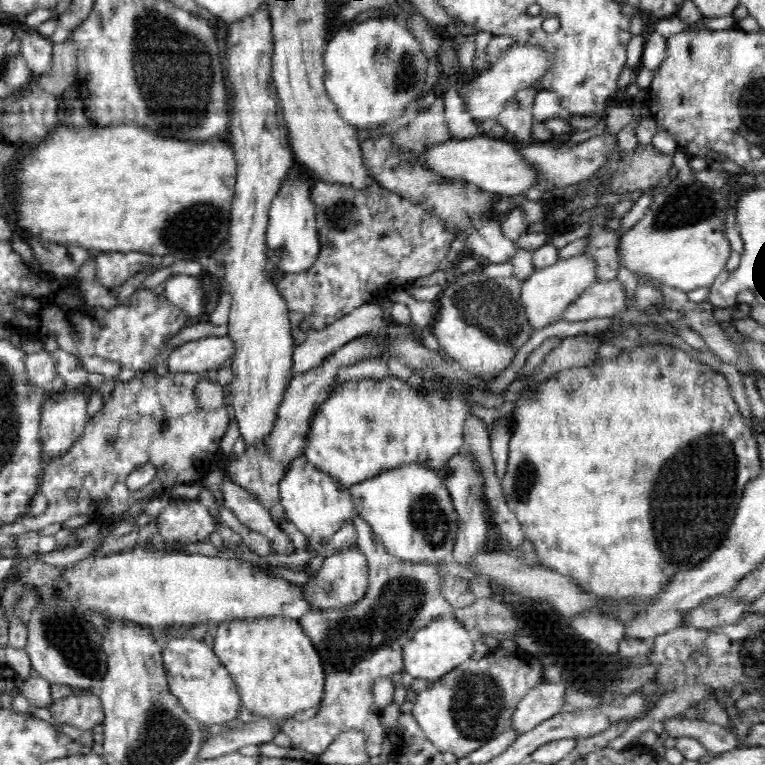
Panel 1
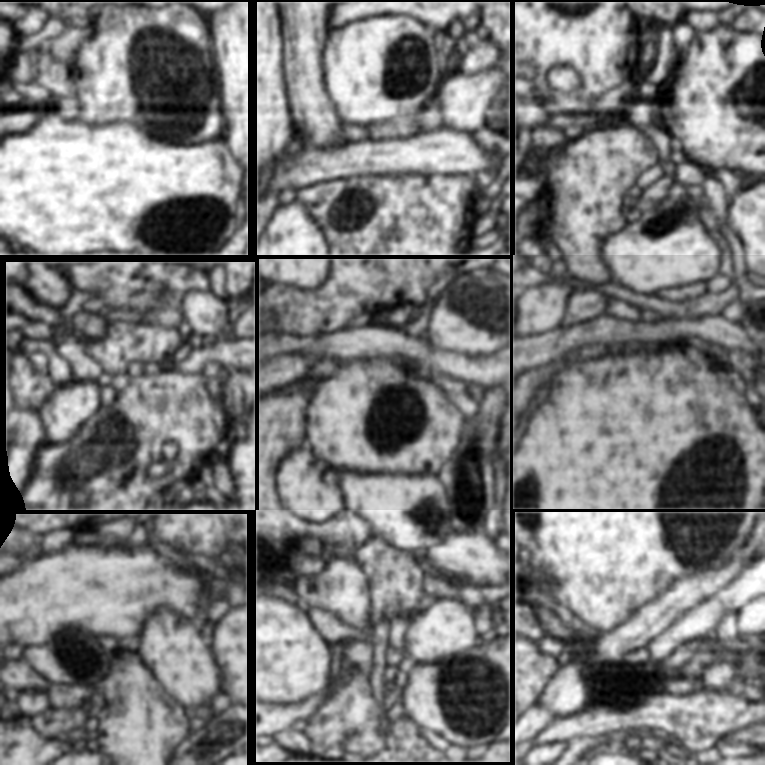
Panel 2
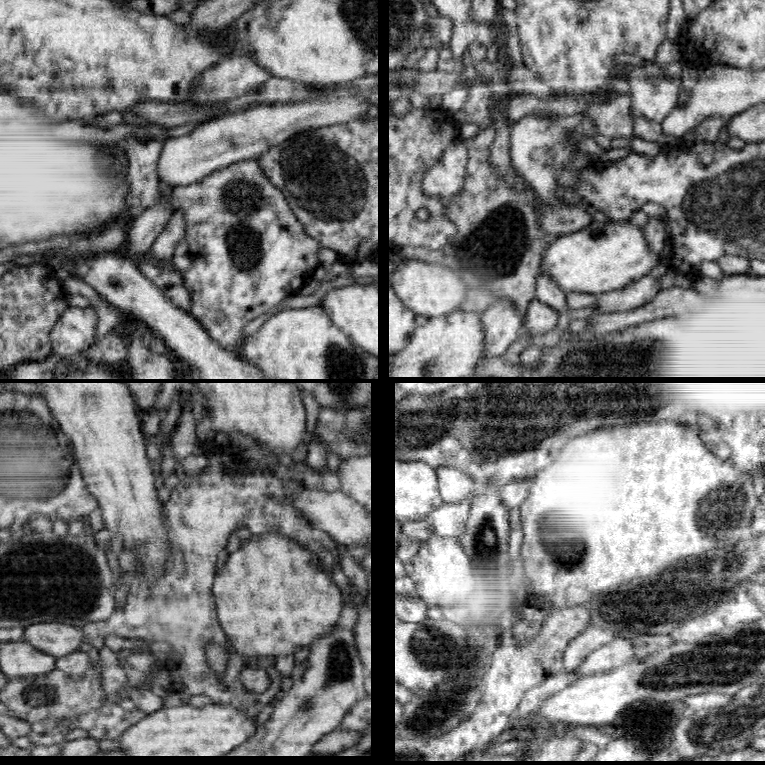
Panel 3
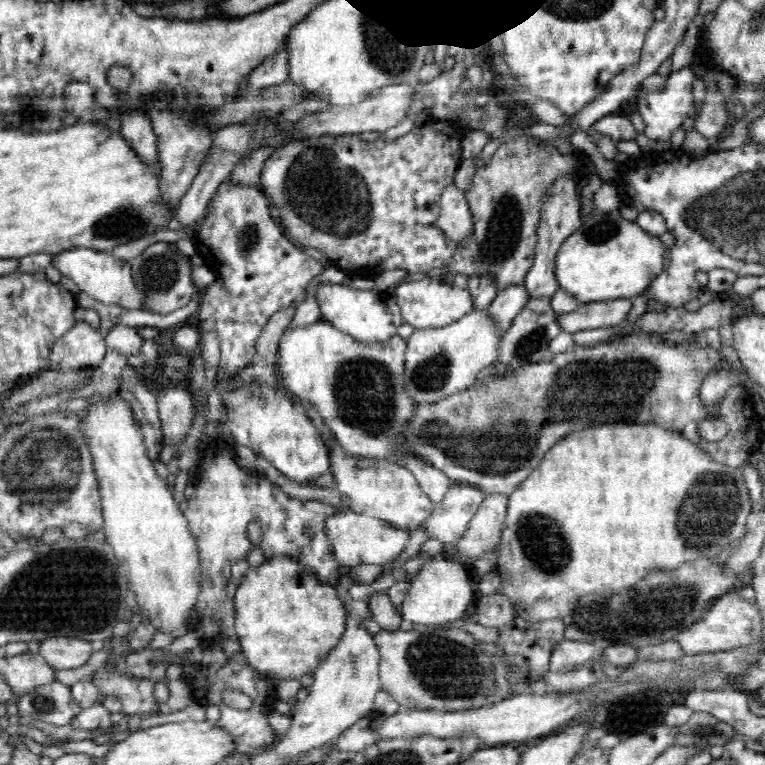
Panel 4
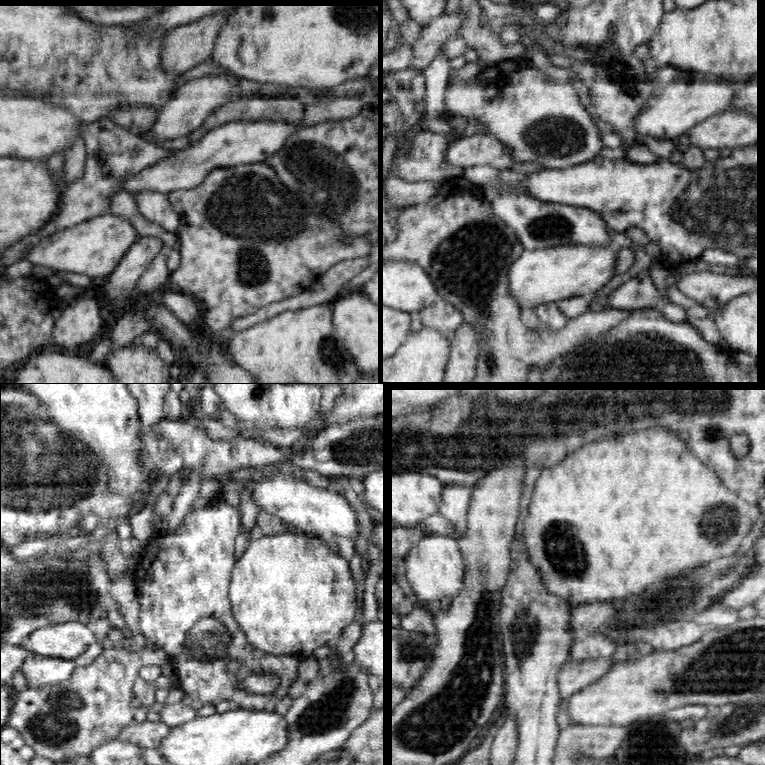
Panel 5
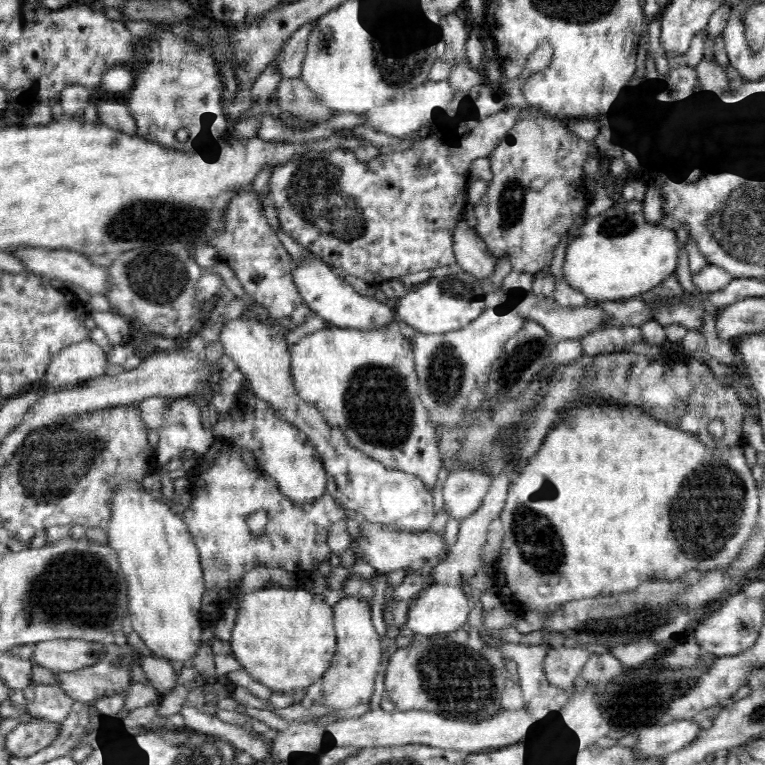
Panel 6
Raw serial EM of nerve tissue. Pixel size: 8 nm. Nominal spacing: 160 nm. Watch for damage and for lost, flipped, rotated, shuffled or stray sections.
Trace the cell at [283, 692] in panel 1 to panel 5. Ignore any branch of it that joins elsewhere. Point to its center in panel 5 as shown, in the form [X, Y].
[291, 594]

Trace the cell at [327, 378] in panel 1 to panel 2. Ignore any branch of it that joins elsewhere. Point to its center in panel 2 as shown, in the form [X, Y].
[275, 425]

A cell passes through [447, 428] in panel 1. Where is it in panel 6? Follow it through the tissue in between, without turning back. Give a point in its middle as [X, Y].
[364, 383]

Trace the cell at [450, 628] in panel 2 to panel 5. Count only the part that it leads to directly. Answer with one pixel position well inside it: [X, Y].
[435, 570]

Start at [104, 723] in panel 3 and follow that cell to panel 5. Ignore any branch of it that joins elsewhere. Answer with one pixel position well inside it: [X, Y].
[149, 734]

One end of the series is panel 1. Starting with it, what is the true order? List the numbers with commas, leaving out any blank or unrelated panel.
1, 2, 6, 4, 3, 5

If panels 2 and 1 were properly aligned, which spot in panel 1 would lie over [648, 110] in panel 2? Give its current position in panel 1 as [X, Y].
[643, 109]

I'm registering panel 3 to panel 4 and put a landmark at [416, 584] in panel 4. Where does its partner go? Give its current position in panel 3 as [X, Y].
[428, 580]

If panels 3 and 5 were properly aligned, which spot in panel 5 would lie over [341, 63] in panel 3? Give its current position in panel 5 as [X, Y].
[341, 73]

